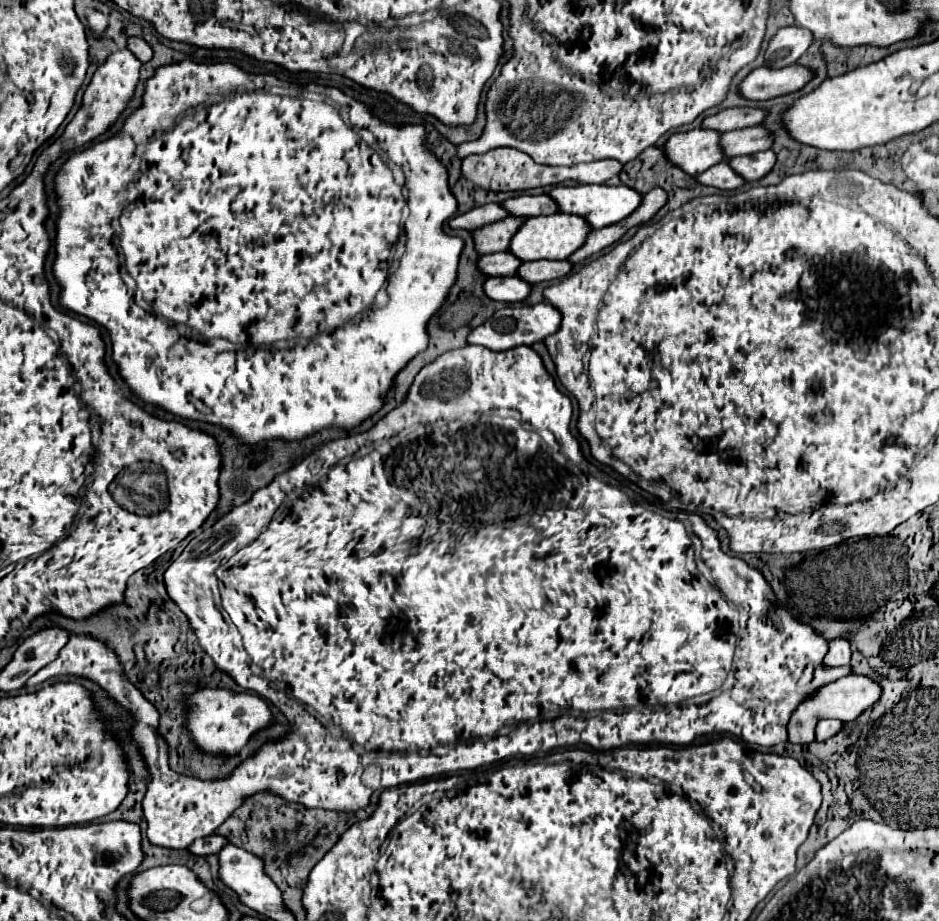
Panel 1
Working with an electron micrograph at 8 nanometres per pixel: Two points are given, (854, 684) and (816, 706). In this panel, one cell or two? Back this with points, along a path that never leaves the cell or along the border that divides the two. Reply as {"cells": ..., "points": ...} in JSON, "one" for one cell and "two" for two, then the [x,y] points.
{"cells":"one","points":[[840,701]]}

